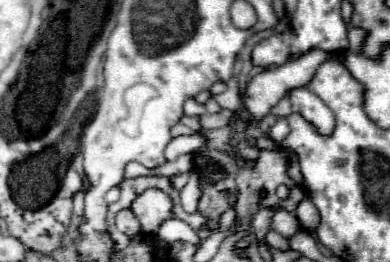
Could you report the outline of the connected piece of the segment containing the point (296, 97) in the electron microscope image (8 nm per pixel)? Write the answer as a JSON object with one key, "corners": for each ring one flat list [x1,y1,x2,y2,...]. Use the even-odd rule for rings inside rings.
{"corners":[[296,88,288,96,292,112,302,114,312,126,316,126,318,134,332,134,336,126,334,114,332,110,328,110,328,106,324,106,320,98,316,98,316,94,312,94,308,88]]}

